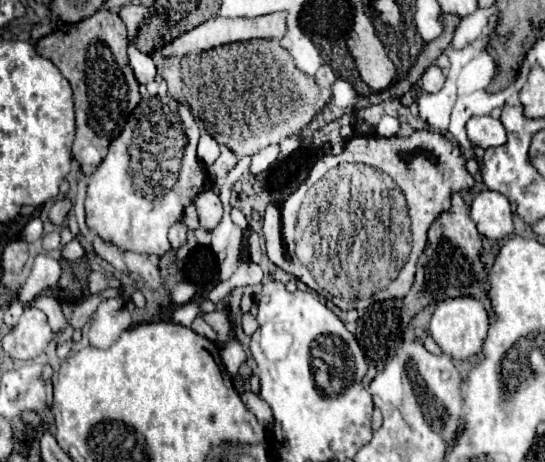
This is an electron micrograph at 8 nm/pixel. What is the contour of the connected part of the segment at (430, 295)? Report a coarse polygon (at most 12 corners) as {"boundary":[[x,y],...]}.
{"boundary":[[460,194],[428,232],[402,300],[374,302],[356,340],[368,387],[412,318],[488,296],[482,236]]}

